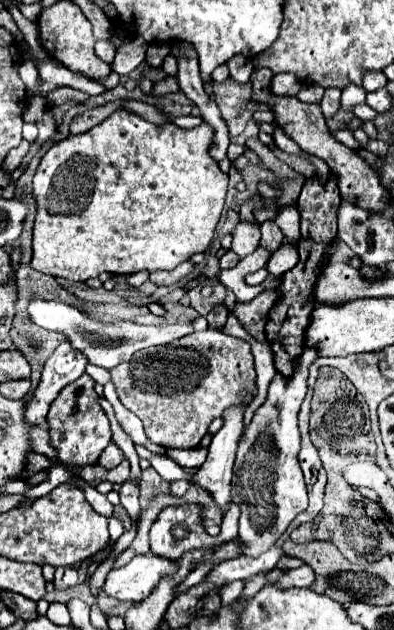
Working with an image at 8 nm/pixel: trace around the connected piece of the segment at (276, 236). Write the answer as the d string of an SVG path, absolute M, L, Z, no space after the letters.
M270 221L270 223L266 223L266 227L260 227L260 229L262 229L260 245L264 249L268 249L268 251L276 251L282 245L282 241L284 241L284 235L278 229L278 225L274 221Z

